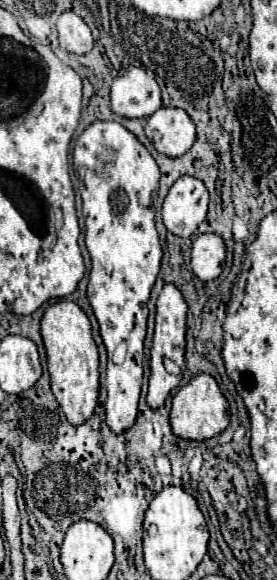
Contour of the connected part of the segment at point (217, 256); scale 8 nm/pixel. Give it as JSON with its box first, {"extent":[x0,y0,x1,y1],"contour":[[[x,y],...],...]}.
{"extent":[191,234,225,280],"contour":[[[201,234],[191,248],[191,268],[193,274],[203,280],[215,280],[221,274],[225,262],[225,244],[217,234]]]}

